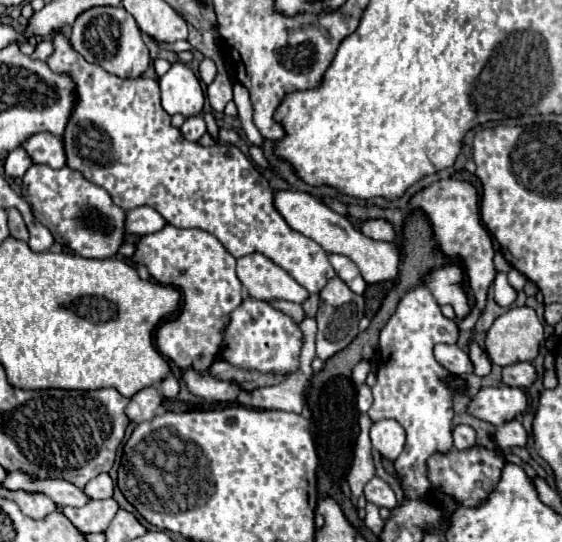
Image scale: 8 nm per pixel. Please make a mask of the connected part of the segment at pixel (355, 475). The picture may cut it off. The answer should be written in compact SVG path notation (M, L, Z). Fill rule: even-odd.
M360 414L358 419L359 434L356 439L356 449L354 449L354 461L352 461L352 469L348 473L348 485L352 495L358 499L362 497L362 489L364 485L376 475L374 471L374 461L370 455L370 437L368 437L368 429L373 421L367 416Z

